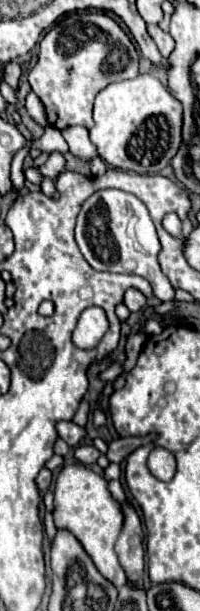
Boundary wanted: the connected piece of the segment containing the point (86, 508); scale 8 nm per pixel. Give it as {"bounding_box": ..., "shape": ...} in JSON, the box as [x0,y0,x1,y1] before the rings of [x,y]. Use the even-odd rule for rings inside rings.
{"bounding_box":[53,463,127,589],"shape":[[[81,463],[65,465],[61,469],[61,473],[57,475],[57,481],[55,481],[55,513],[53,513],[53,519],[55,519],[57,527],[65,527],[65,529],[73,531],[73,535],[79,539],[79,543],[89,553],[95,567],[99,569],[99,573],[107,581],[111,581],[117,589],[127,583],[125,571],[121,571],[117,553],[113,549],[115,541],[121,533],[125,515],[123,515],[119,501],[111,495],[105,477],[93,473],[91,469],[87,469]]]}

